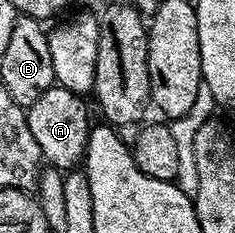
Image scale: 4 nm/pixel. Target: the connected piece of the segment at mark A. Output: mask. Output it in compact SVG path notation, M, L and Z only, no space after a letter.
M61 86L49 88L32 106L26 109L28 130L40 146L43 161L49 167L59 170L70 170L83 163L86 154L86 143L90 137L92 119L81 95Z

